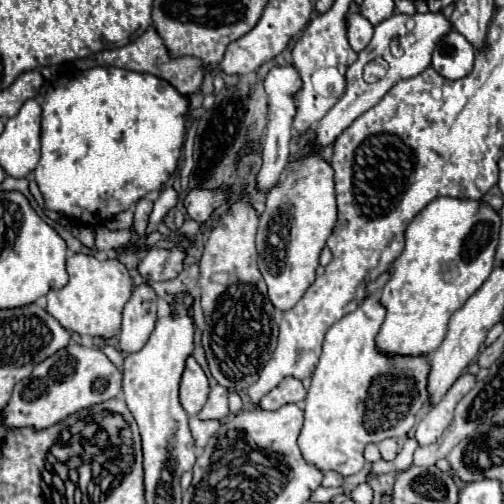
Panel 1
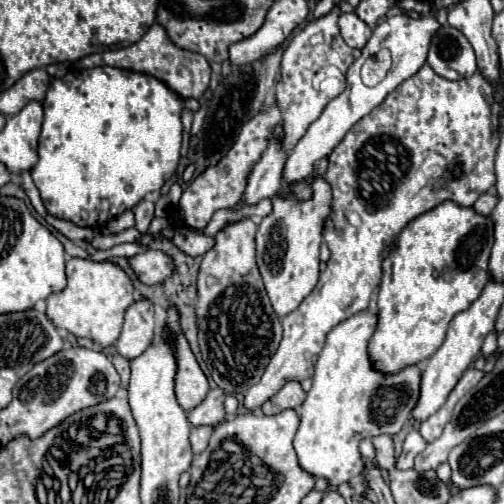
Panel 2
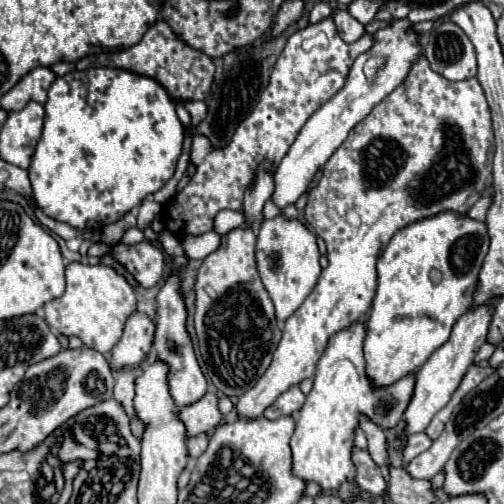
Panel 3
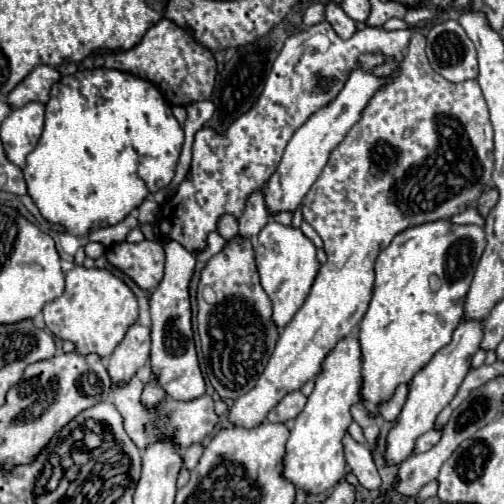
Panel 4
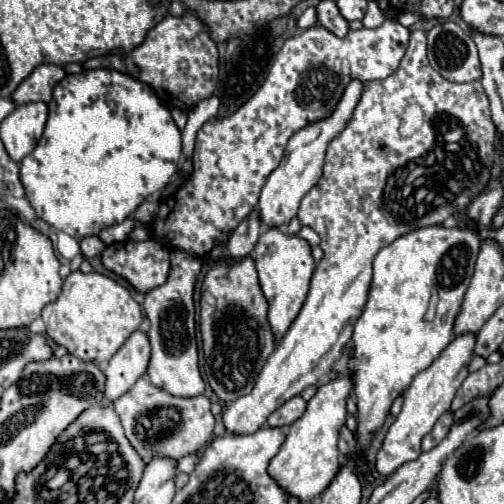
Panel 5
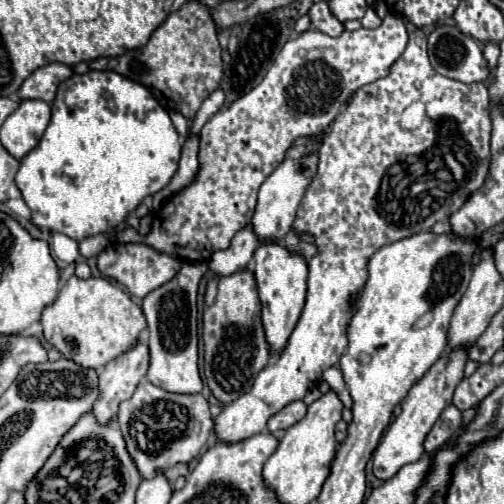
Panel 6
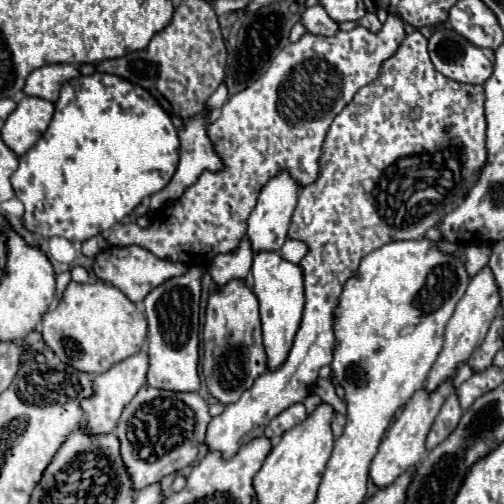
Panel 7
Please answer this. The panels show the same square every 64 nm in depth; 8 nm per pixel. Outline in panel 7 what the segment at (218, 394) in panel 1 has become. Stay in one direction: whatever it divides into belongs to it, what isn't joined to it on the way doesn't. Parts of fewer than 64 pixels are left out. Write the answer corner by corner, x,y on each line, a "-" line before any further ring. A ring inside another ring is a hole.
142,386
138,394
124,406
118,420
116,436
120,438
120,454
132,476
134,490
140,490
152,482
160,482
166,474
184,470
190,466
198,448
206,438
210,422
208,404
196,392
168,392
152,386

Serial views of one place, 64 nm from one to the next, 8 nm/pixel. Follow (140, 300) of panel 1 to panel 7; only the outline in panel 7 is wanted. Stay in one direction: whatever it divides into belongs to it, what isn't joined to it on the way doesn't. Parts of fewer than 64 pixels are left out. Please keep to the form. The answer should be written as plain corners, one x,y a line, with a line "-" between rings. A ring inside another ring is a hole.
140,350
138,354
132,354
122,362
114,364
112,368
108,368
106,372
94,376
96,392
88,400
84,400
84,412
88,416
86,426
88,434
104,434
116,428
124,404
128,404
128,400
132,400
132,396
136,396
136,392
146,384
146,372
148,372
148,354

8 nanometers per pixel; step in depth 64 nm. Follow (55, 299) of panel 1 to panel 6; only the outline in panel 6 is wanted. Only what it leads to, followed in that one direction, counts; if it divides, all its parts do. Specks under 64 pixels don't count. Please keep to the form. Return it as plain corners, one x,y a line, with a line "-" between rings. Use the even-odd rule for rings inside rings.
70,276
60,288
58,298
42,312
44,338
62,352
64,358
84,364
84,368
100,370
110,360
136,344
138,334
146,328
144,312
130,296
108,278
90,276
86,280

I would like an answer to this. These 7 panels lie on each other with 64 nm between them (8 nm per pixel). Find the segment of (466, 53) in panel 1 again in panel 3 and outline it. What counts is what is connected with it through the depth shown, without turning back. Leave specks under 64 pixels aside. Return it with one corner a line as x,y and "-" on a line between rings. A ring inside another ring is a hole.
452,22
432,28
424,46
430,68
446,80
466,80
476,76
476,54
472,42

